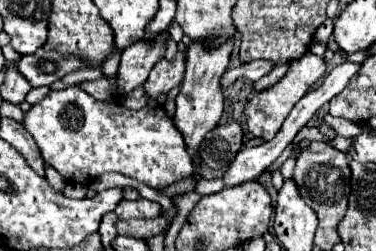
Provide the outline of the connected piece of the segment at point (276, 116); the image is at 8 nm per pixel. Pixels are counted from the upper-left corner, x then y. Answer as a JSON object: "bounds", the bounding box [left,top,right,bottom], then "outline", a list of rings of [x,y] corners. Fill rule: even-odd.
{"bounds":[243,52,325,140],"outline":[[[307,52],[307,54],[301,56],[299,60],[291,62],[287,74],[285,74],[275,86],[259,92],[259,94],[245,106],[243,114],[245,114],[247,130],[249,130],[253,136],[259,136],[259,138],[263,138],[263,140],[271,140],[271,138],[279,132],[279,128],[281,128],[283,120],[287,118],[287,114],[291,112],[291,108],[309,92],[309,88],[311,88],[323,74],[325,74],[325,60],[319,58],[319,56],[315,56],[315,54],[311,54],[311,52]]]}

